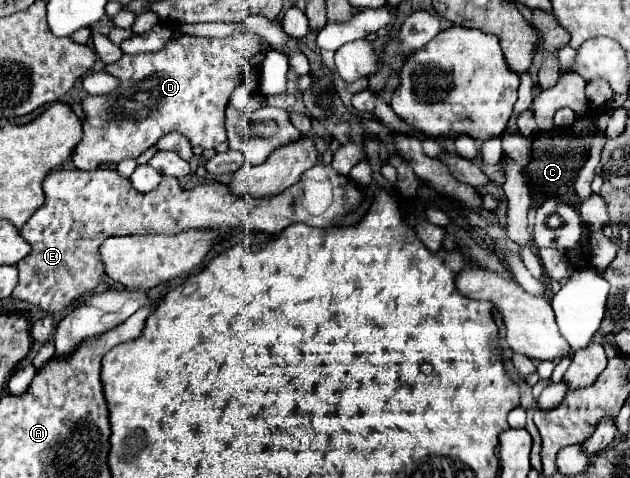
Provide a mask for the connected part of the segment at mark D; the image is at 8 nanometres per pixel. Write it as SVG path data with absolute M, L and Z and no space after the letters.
M239 33L227 39L181 35L177 39L171 39L161 51L123 55L119 61L105 65L105 71L119 79L119 87L105 97L85 95L81 99L81 107L85 113L83 137L73 151L73 165L77 169L97 169L101 163L119 163L125 157L137 159L145 149L155 145L163 135L171 131L179 131L181 135L185 135L193 147L199 145L203 149L215 149L215 145L227 139L223 113L231 93L243 81L243 75L261 67L261 59L267 51L269 43L253 33Z

